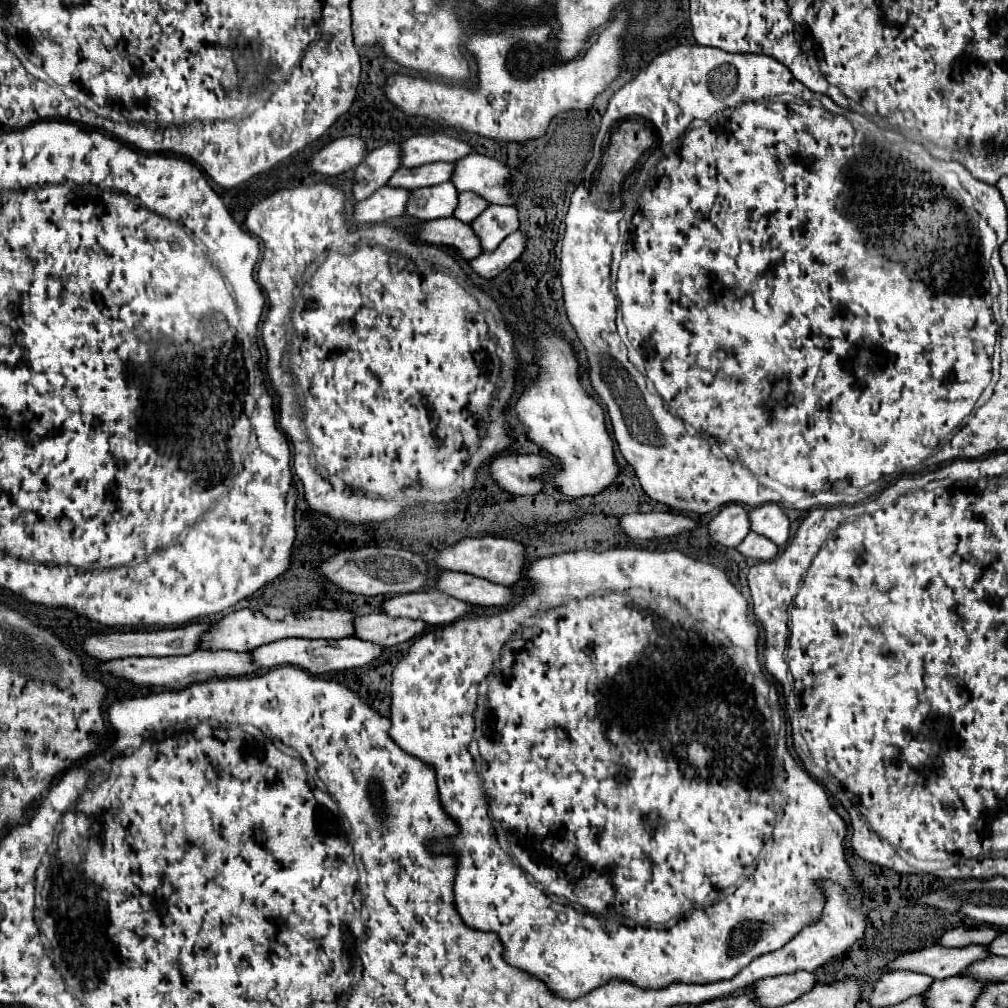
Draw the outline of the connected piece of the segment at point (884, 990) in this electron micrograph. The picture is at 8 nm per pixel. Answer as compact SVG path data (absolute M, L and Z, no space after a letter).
M893 971L889 975L883 975L875 983L869 995L869 1003L871 1007L897 1005L913 995L921 995L925 987L929 987L929 983L933 983L929 975L917 975L913 971Z

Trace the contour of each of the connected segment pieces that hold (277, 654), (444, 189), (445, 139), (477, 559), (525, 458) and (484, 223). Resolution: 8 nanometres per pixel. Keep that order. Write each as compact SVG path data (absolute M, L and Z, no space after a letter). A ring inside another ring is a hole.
M343 637L343 639L279 639L273 641L269 645L261 645L255 651L251 651L251 661L257 669L271 669L271 667L279 667L279 665L295 665L295 667L303 667L313 675L321 675L321 673L329 673L329 671L343 671L343 669L351 669L351 667L361 667L371 663L373 659L379 657L383 649L373 647L373 643L365 643L365 641L357 641L353 637Z
M439 183L433 187L421 187L417 191L411 191L409 203L405 205L405 213L423 221L433 221L433 219L441 219L441 217L451 217L455 211L455 203L457 203L457 189L453 187L453 183ZM415 199L427 199L427 205L423 209L415 207Z
M445 133L413 135L401 143L401 167L421 167L437 161L455 163L461 155L469 155L471 151L467 143Z
M481 537L481 539L461 539L451 547L441 549L435 555L435 565L439 569L449 569L449 571L461 571L469 575L479 575L481 579L501 583L501 585L515 585L521 579L523 573L523 545L511 539L503 537Z
M503 455L489 465L489 475L503 491L513 495L535 495L541 491L537 475L551 467L551 459L539 455Z
M493 205L487 207L473 223L471 223L475 235L485 243L481 243L483 251L495 251L497 245L511 235L513 231L519 229L519 215L515 207L503 207L503 205Z

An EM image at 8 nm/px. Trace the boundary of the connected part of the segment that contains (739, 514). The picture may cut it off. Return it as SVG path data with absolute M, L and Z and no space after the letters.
M723 507L709 521L709 537L723 547L737 547L749 533L749 513L743 507Z

